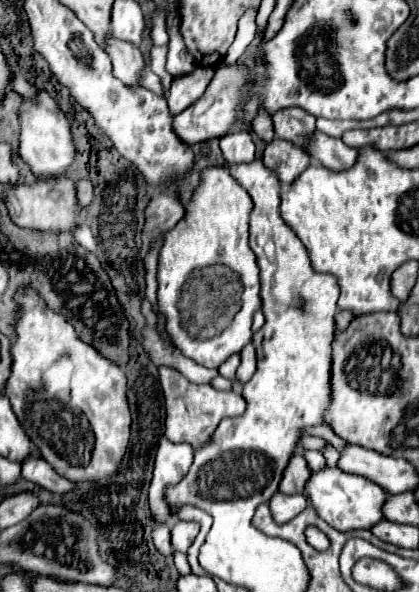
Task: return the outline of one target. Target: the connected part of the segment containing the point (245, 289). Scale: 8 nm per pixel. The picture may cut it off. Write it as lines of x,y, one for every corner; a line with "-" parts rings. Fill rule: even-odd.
214,165
214,167
202,169
200,183
192,195
190,205
186,205
184,217
174,229
170,229
164,235
164,245
158,255
156,303
158,303
160,315
164,315
166,319
166,333
172,337
172,343
188,359
210,369
218,369
232,353
240,353
244,345
252,342
253,316
260,309
259,268
256,265
256,255
254,251
250,251
250,245
248,245
248,221
250,221
252,207
254,205
250,195
230,175
228,165

